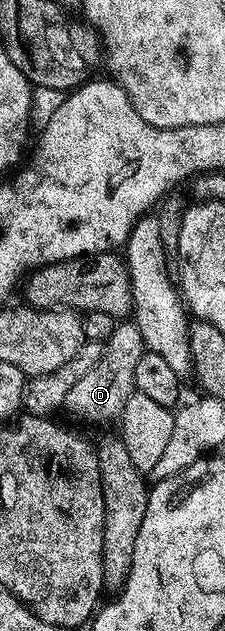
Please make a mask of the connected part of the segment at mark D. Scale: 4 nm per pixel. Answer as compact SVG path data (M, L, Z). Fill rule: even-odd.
M125 319L114 324L109 338L103 342L101 358L67 395L63 406L64 412L78 417L81 421L113 421L116 422L124 411L124 405L135 390L135 366L146 352L143 335L139 335L139 327L132 320Z

